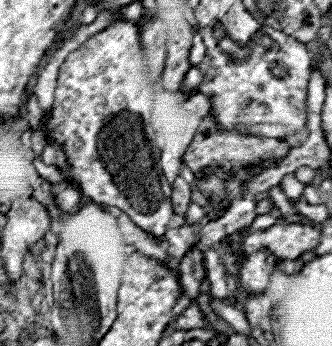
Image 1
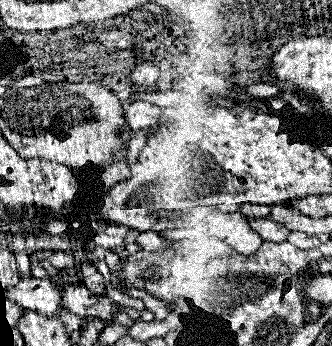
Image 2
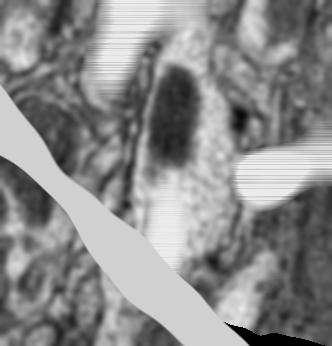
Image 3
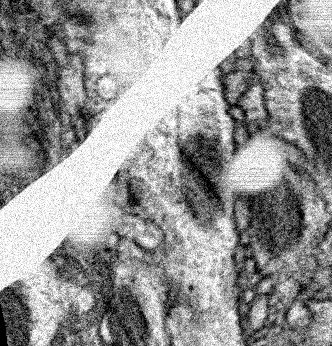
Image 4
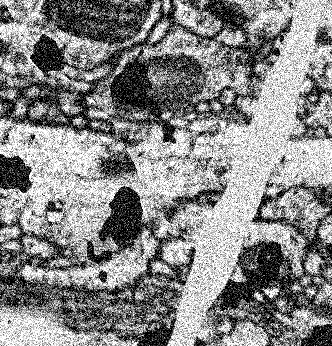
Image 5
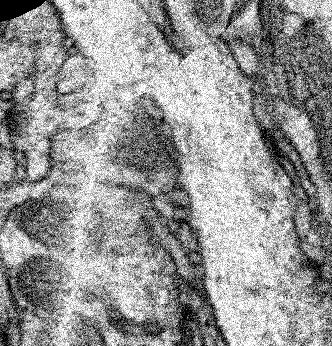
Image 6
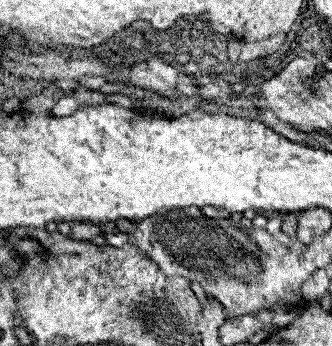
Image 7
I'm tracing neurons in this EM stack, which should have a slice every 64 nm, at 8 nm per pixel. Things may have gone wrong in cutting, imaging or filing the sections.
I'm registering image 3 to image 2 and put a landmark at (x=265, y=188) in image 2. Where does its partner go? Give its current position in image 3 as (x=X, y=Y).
(x=146, y=205)

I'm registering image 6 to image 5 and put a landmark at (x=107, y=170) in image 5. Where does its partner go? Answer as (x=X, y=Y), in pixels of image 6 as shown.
(x=208, y=160)

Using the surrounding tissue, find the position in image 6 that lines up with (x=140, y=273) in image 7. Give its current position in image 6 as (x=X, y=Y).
(x=121, y=206)

